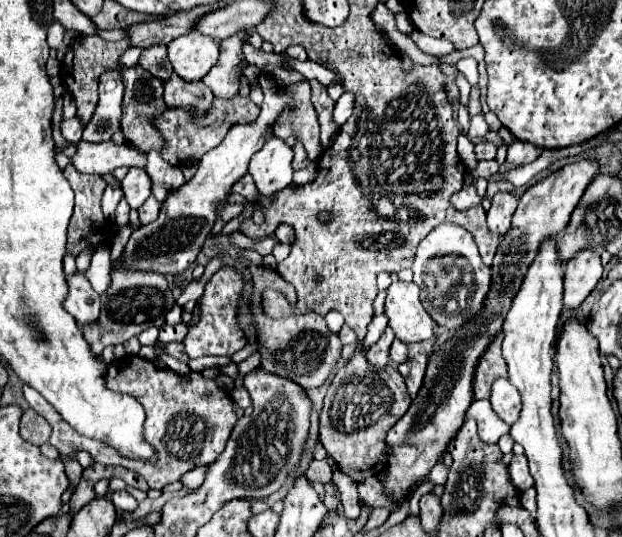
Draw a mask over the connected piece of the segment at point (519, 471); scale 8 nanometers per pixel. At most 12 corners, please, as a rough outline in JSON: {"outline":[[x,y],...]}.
{"outline":[[527,457],[511,459],[509,475],[521,491],[533,487]]}

